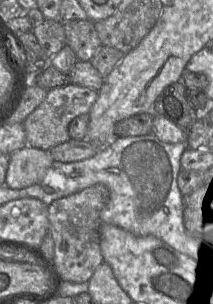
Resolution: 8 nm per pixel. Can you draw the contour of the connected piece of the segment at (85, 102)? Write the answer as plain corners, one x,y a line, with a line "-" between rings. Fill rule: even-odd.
71,82
49,89
42,103
23,122
26,145
32,148
50,150
71,139
69,136
70,122
81,114
88,114
97,97
98,91

